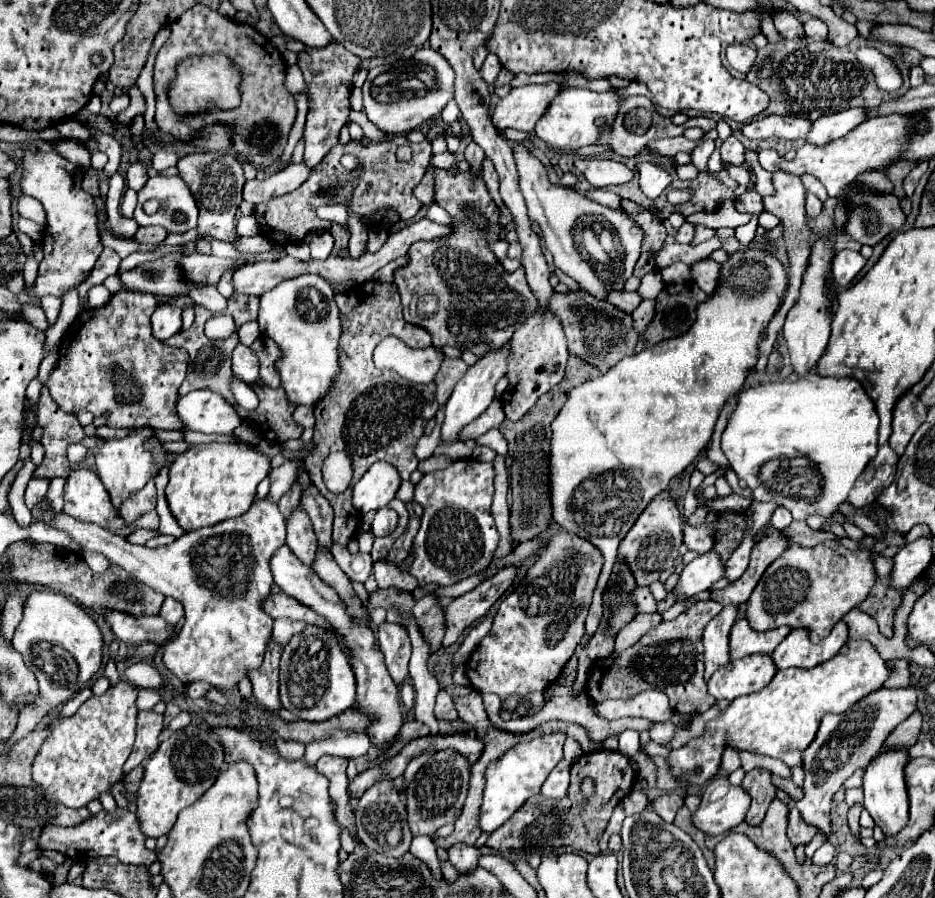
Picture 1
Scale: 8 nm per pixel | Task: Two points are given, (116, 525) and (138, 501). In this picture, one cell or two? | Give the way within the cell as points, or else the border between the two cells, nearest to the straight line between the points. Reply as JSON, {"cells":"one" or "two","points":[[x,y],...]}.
{"cells":"two","points":[[117,508],[119,516],[127,524],[133,523],[143,514],[155,509]]}

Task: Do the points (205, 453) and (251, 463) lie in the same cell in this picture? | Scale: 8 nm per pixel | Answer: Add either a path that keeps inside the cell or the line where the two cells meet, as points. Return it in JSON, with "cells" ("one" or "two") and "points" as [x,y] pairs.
{"cells":"one","points":[[239,460]]}

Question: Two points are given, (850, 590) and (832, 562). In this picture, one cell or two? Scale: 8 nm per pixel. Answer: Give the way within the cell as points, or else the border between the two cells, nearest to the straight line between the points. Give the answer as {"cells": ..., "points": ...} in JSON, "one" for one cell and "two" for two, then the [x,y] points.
{"cells":"one","points":[[848,574]]}

